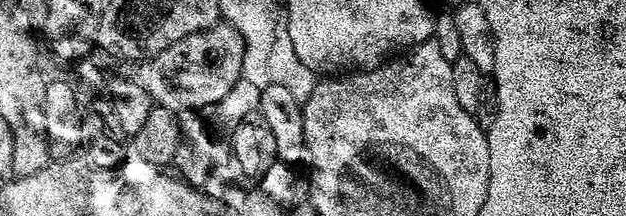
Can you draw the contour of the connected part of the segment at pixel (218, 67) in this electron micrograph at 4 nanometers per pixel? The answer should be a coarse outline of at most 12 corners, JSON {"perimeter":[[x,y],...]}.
{"perimeter":[[227,22],[137,63],[134,78],[177,113],[220,104],[242,80]]}

